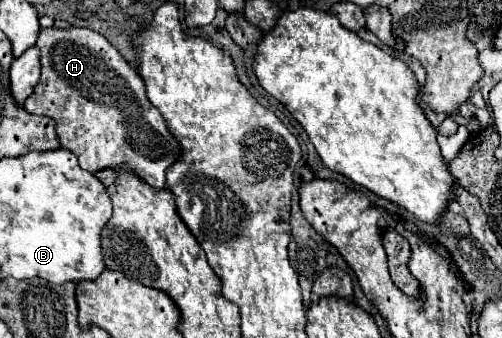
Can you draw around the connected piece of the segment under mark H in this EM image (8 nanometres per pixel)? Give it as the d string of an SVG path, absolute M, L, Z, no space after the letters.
M78 27L40 29L36 47L40 47L42 75L34 87L34 93L24 101L24 109L28 113L46 115L56 121L60 145L78 157L78 163L84 171L96 173L106 167L122 165L134 169L152 187L164 187L166 169L182 157L182 145L170 133L162 113L148 101L142 77L124 61L118 49L104 35Z

